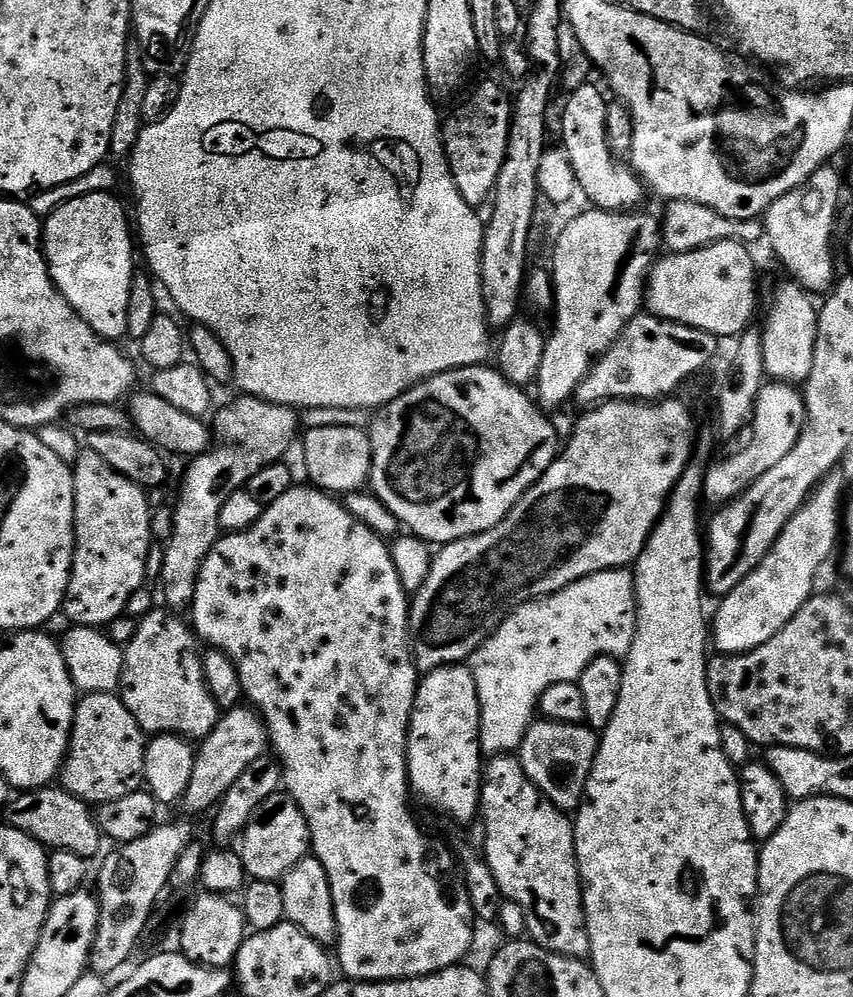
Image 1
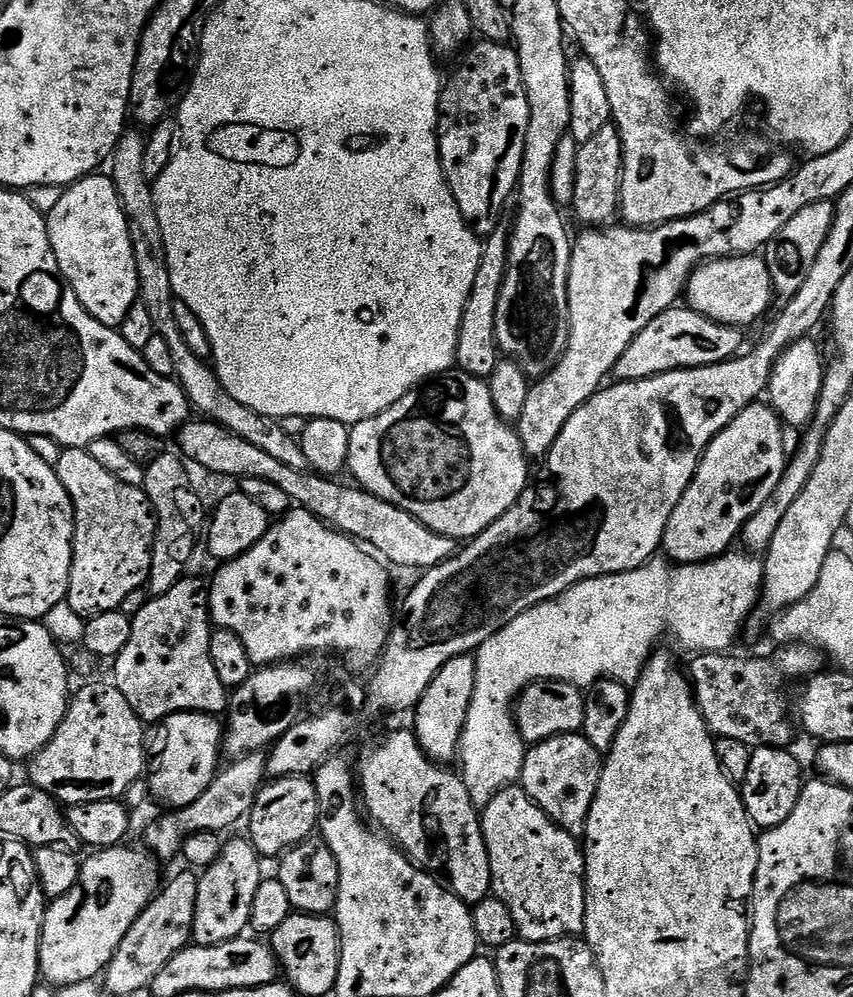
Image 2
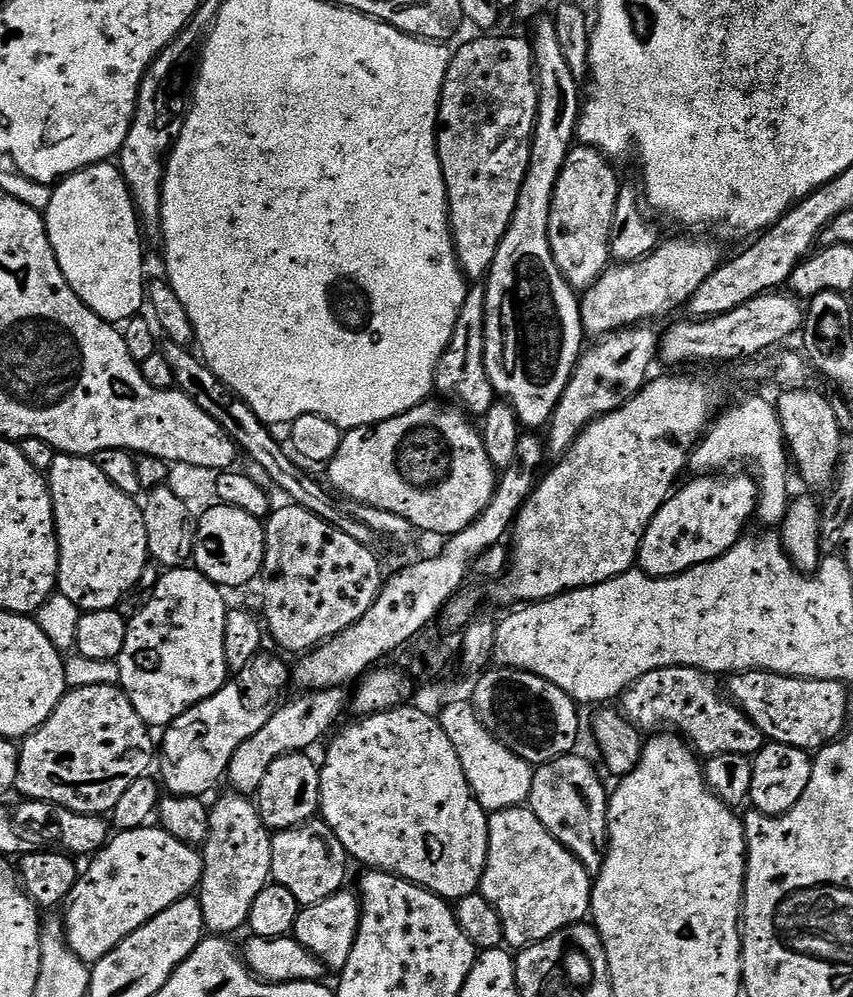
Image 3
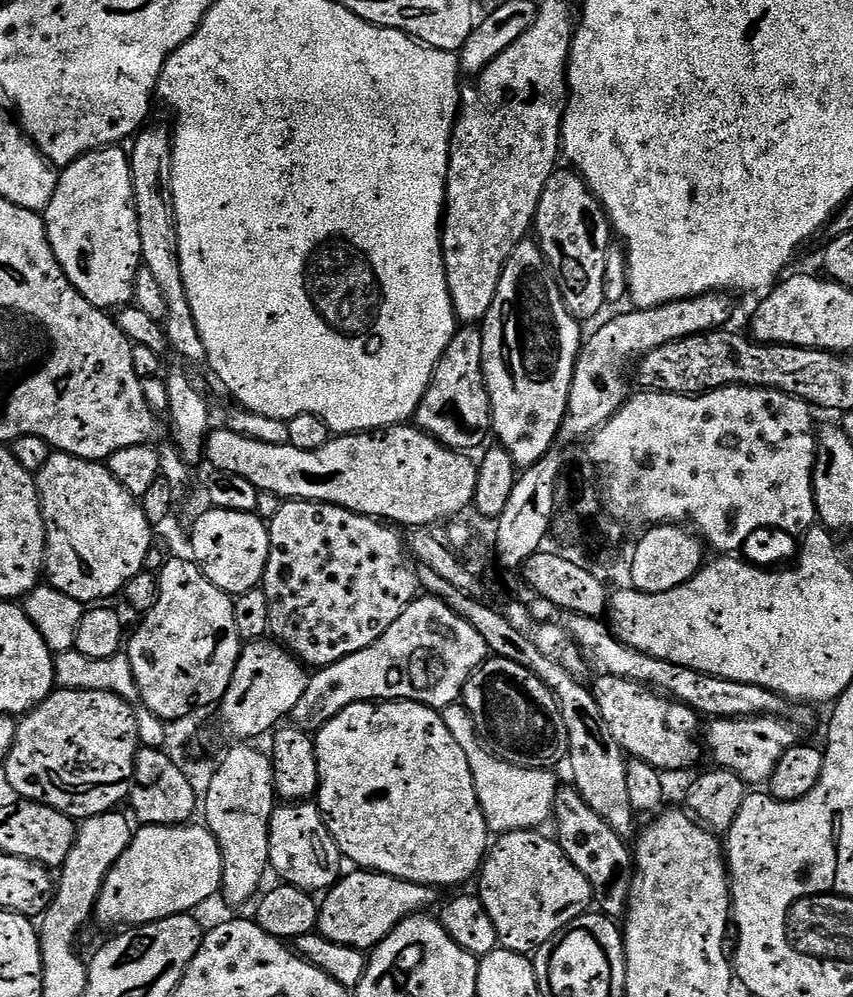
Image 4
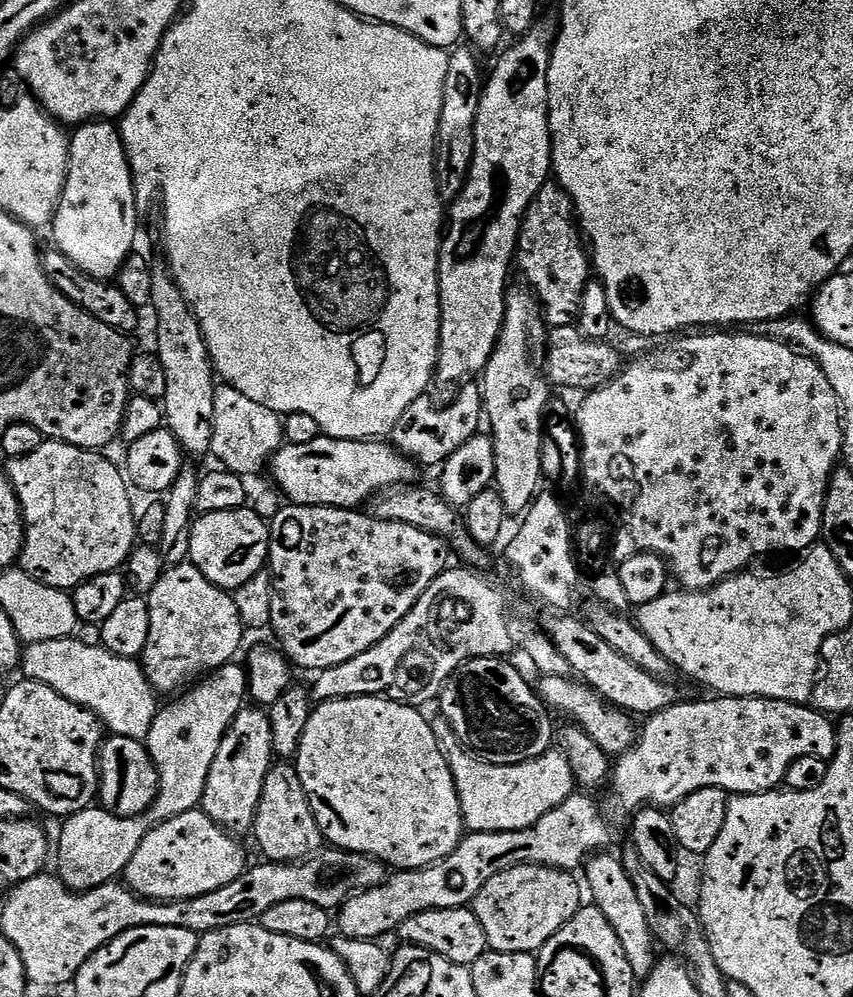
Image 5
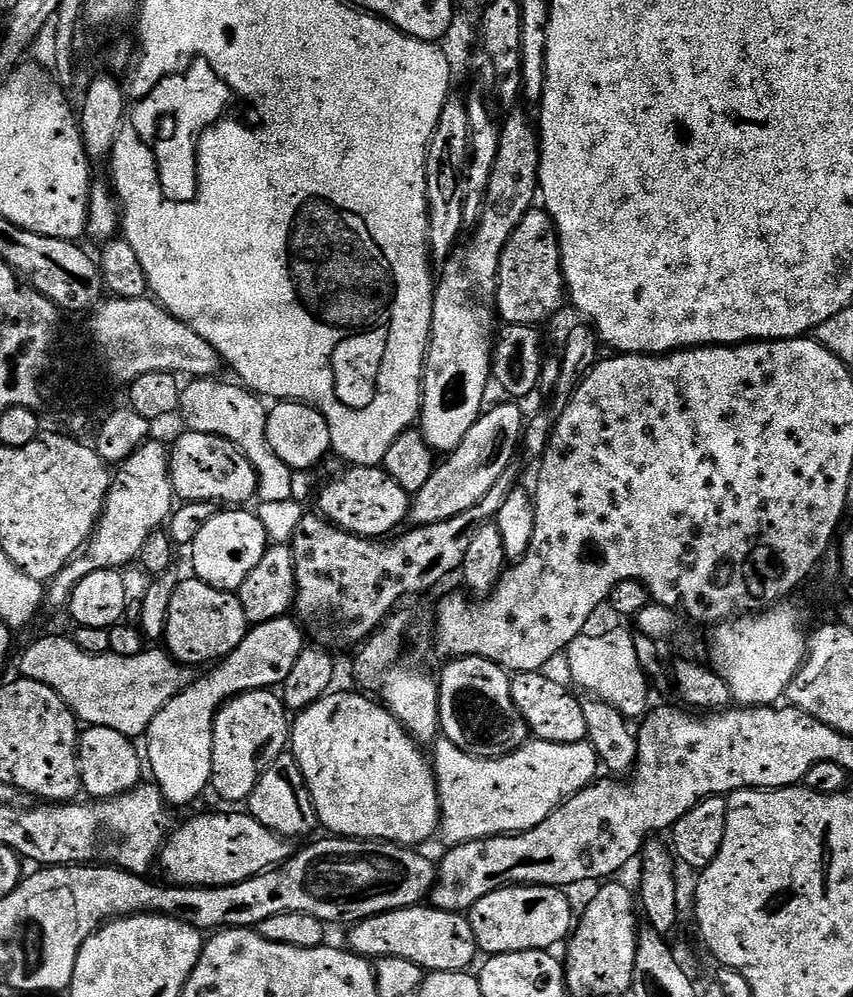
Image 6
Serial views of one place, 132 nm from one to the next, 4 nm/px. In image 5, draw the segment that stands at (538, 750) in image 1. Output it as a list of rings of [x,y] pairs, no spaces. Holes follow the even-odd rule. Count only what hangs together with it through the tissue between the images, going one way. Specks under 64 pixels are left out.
[[[604,850],[589,856],[582,868],[585,876],[583,879],[587,891],[588,888],[592,891],[591,903],[599,912],[606,914],[606,922],[614,926],[614,934],[618,934],[618,942],[622,942],[622,950],[626,950],[626,962],[630,962],[632,973],[643,978],[649,976],[656,967],[658,944],[646,922],[642,902],[638,902],[638,890],[634,890],[634,882],[630,882],[630,874],[624,868],[623,859],[619,855],[611,856],[610,853],[611,851]]]

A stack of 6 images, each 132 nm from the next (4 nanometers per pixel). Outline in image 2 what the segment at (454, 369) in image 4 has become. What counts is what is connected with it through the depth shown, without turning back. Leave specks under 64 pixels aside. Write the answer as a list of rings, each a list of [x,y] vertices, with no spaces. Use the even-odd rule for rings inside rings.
[[[501,226],[494,229],[483,241],[482,262],[478,266],[478,274],[474,274],[474,286],[470,290],[466,310],[462,314],[456,364],[461,373],[469,376],[479,376],[481,378],[492,376],[496,365],[502,359],[502,353],[496,341],[496,315],[498,314],[498,298],[502,290],[502,282],[506,278],[506,270],[508,269],[509,235],[509,229]]]

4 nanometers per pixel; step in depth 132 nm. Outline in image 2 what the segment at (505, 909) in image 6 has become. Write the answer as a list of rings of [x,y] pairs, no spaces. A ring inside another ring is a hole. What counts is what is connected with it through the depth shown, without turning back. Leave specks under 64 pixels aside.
[[[523,787],[502,790],[482,809],[480,821],[492,875],[491,895],[497,896],[514,914],[519,939],[532,944],[547,940],[579,937],[584,931],[584,849],[581,841],[562,830],[525,794]]]

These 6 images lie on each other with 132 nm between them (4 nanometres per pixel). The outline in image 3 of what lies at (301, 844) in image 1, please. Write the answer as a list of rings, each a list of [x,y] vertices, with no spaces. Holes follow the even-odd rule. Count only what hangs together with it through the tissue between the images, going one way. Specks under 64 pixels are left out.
[[[291,752],[285,756],[279,756],[270,765],[270,770],[266,770],[266,778],[262,778],[262,786],[254,793],[254,803],[260,811],[262,822],[273,833],[307,824],[320,811],[320,764],[312,761],[310,757],[311,755],[303,752]]]

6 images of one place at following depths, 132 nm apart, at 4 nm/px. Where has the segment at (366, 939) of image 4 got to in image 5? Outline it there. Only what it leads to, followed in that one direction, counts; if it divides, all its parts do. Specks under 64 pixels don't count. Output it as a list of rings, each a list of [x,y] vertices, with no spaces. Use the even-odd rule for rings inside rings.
[[[573,794],[566,798],[566,802],[559,804],[550,814],[538,818],[534,826],[526,830],[514,830],[513,832],[468,832],[460,845],[446,858],[434,862],[425,868],[410,868],[396,870],[389,875],[384,883],[367,888],[365,892],[357,892],[351,896],[345,904],[338,909],[338,932],[341,936],[358,938],[359,940],[379,941],[380,936],[387,932],[395,933],[414,914],[422,914],[426,910],[450,910],[451,908],[466,908],[476,899],[478,890],[494,878],[494,874],[502,874],[502,870],[510,870],[519,864],[537,864],[547,868],[562,868],[576,870],[587,861],[588,857],[599,853],[609,847],[612,840],[612,828],[608,825],[606,817],[600,813],[600,808],[591,800],[591,795]]]

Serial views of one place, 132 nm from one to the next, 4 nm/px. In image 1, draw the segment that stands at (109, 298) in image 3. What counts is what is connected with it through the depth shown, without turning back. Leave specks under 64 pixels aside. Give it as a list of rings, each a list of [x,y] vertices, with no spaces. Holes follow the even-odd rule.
[[[108,190],[91,192],[56,206],[43,221],[42,247],[44,261],[48,264],[48,273],[52,276],[56,289],[64,295],[66,302],[70,302],[70,306],[74,306],[82,322],[86,322],[86,326],[90,326],[90,330],[94,330],[100,339],[120,342],[120,339],[128,336],[126,306],[130,306],[130,286],[137,268],[132,261],[134,232],[130,227],[129,213],[128,216],[124,213],[123,206],[112,194]]]

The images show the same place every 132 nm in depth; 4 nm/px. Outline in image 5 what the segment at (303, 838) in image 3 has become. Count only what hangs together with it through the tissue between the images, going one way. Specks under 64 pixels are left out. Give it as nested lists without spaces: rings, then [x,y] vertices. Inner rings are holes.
[[[288,762],[273,763],[272,769],[266,774],[266,782],[262,786],[262,798],[258,802],[258,814],[252,823],[251,835],[256,836],[256,844],[265,861],[274,864],[294,864],[306,860],[321,851],[325,843],[318,822],[314,818],[314,810],[308,801],[306,790],[302,786],[302,778],[298,778],[295,767]]]

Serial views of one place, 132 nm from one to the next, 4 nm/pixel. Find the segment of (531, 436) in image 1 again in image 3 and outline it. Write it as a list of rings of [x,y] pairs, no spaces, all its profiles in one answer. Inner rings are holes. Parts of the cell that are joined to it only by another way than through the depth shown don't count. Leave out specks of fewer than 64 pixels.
[[[425,402],[414,406],[394,418],[384,420],[381,424],[377,424],[373,428],[347,429],[347,431],[343,433],[340,445],[338,446],[338,454],[334,454],[334,458],[328,461],[326,465],[329,480],[327,480],[327,483],[331,485],[341,497],[349,496],[347,498],[349,501],[369,504],[378,510],[390,510],[390,514],[398,514],[402,518],[406,518],[406,522],[410,522],[413,529],[420,531],[421,528],[424,532],[437,532],[438,535],[442,536],[441,538],[449,538],[455,535],[456,532],[460,532],[474,523],[482,512],[486,510],[487,504],[491,502],[491,496],[495,494],[498,481],[498,469],[493,466],[490,458],[486,454],[486,446],[480,437],[480,428],[477,427],[477,425],[472,425],[471,422],[473,423],[473,421],[469,419],[459,407],[453,406],[448,402],[440,402],[444,404],[432,403],[433,402]]]

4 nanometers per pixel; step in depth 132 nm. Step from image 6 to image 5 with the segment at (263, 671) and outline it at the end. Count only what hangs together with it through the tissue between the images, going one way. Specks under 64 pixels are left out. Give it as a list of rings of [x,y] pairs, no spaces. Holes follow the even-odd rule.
[[[233,662],[214,669],[183,694],[177,695],[173,704],[164,704],[159,709],[146,739],[148,753],[152,755],[160,775],[160,789],[155,802],[140,816],[116,816],[102,807],[93,806],[67,817],[60,832],[58,869],[60,881],[67,888],[74,892],[89,892],[123,877],[124,867],[130,858],[134,858],[134,850],[142,846],[142,838],[146,838],[152,828],[178,814],[201,807],[206,778],[210,774],[210,766],[214,766],[218,746],[249,696],[245,665]]]

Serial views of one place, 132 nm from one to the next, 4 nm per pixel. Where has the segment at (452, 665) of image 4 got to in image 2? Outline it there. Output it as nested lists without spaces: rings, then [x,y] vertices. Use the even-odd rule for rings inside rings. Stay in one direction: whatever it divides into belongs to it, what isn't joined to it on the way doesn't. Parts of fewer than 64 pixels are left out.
[[[251,752],[249,756],[241,756],[233,759],[229,768],[221,767],[215,778],[210,782],[210,786],[206,786],[205,792],[202,793],[202,798],[198,798],[198,802],[190,802],[190,806],[185,808],[178,808],[169,811],[168,816],[164,816],[161,820],[156,820],[144,832],[144,840],[147,851],[151,852],[153,856],[159,858],[161,861],[167,862],[181,855],[184,847],[184,840],[188,836],[193,836],[199,832],[219,832],[221,834],[227,833],[227,828],[232,828],[236,823],[243,821],[252,812],[252,807],[256,801],[256,795],[266,783],[264,771],[266,770],[266,756],[264,752]]]

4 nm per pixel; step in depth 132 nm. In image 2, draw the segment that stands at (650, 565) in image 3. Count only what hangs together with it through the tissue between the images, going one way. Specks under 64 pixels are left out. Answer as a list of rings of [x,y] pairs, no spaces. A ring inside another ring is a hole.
[[[757,402],[746,406],[712,439],[664,531],[662,552],[669,561],[700,564],[724,555],[735,540],[737,543],[744,523],[774,494],[784,476],[784,432],[785,425],[776,411]]]

